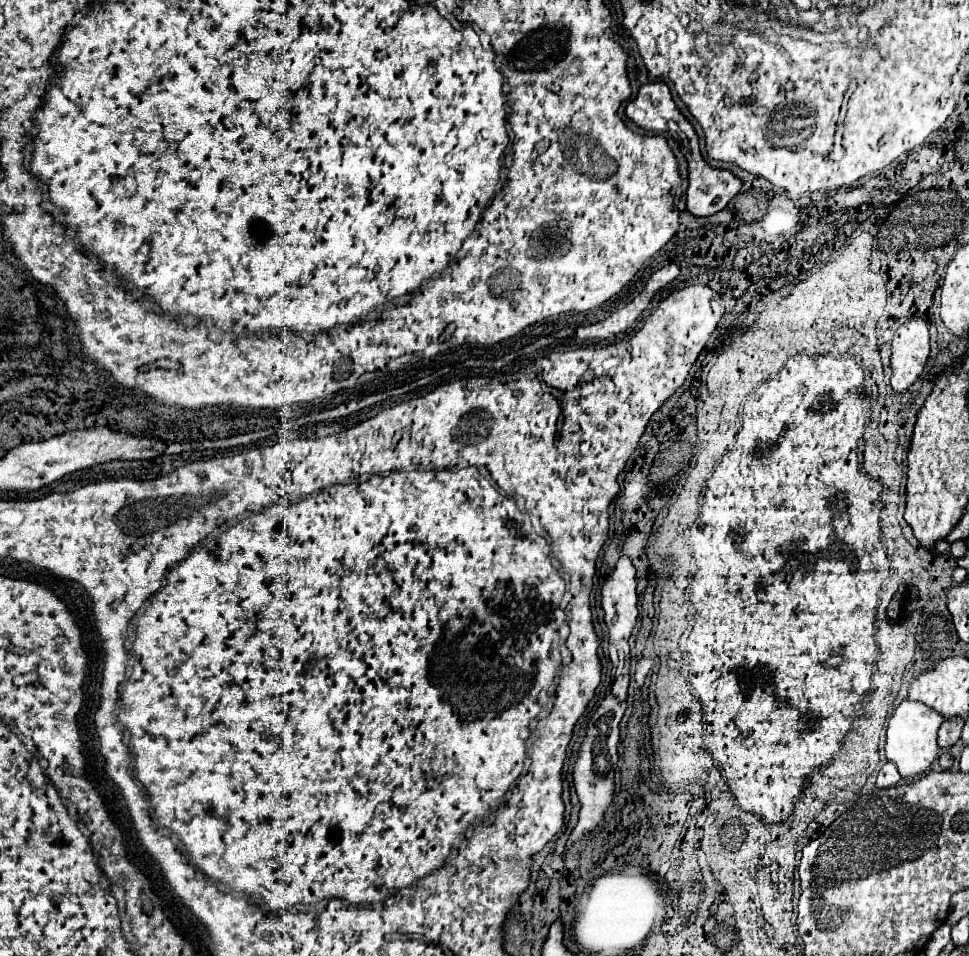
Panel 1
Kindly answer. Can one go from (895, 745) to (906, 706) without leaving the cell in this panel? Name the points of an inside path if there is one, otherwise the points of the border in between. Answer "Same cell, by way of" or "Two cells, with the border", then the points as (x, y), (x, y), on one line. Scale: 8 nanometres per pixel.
Same cell, by way of (906, 726)

